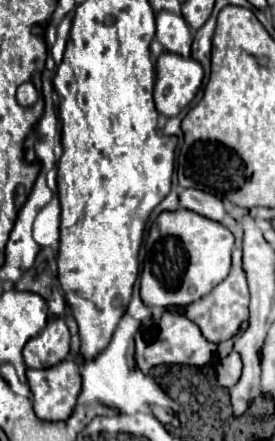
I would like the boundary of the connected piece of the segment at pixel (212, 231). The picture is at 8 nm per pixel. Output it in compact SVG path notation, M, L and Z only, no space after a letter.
M181 207L163 211L145 239L145 259L139 279L143 303L149 307L185 307L201 299L229 275L233 243L233 233L219 221L209 221L209 217Z

